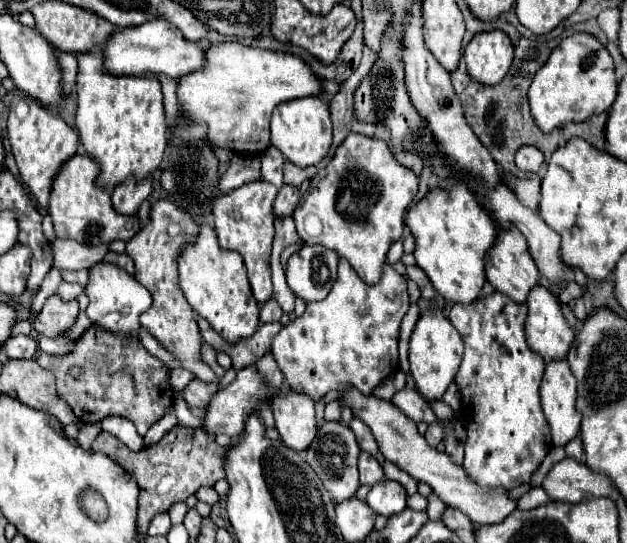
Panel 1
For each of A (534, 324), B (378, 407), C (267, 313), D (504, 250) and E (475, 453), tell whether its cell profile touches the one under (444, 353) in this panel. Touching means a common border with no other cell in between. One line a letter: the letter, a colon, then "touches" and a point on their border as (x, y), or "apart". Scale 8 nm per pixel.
A: apart
B: apart
C: apart
D: apart
E: touches (462, 342)

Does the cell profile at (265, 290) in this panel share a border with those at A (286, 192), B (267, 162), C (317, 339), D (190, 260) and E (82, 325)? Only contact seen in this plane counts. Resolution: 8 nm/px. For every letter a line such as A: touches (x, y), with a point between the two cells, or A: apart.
A: touches (272, 203)
B: touches (271, 184)
C: apart
D: touches (242, 260)
E: apart

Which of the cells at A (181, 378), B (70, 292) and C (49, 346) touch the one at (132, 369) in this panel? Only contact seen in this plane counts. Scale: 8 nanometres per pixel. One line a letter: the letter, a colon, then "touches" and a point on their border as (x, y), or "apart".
A: touches (169, 382)
B: apart
C: touches (64, 353)

